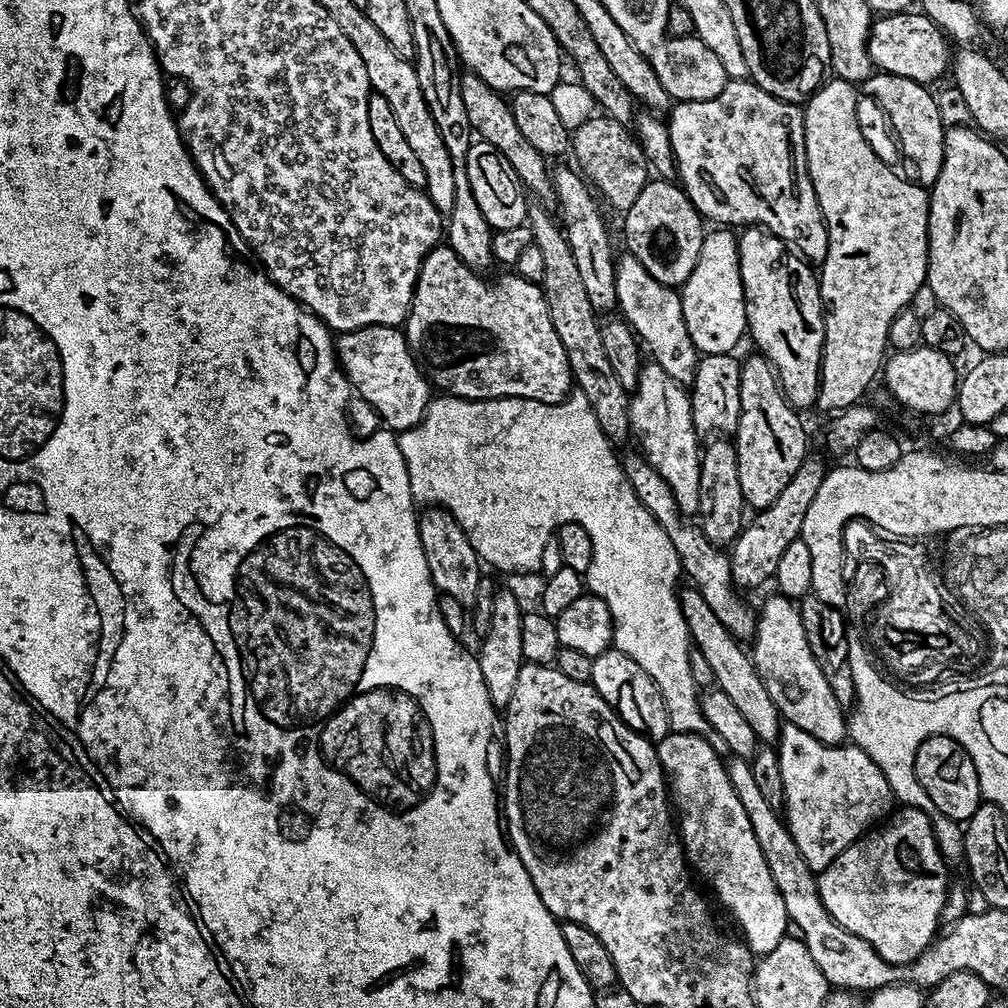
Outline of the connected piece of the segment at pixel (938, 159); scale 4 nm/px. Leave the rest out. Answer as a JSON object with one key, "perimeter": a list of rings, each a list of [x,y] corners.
{"perimeter":[[[883,71],[871,75],[862,84],[863,95],[865,92],[866,95],[873,96],[880,103],[881,110],[888,115],[888,120],[900,139],[900,148],[904,151],[905,158],[916,167],[915,179],[921,185],[931,186],[942,170],[946,123],[940,117],[940,108],[936,105],[935,98],[927,90],[929,89],[923,83]]]}

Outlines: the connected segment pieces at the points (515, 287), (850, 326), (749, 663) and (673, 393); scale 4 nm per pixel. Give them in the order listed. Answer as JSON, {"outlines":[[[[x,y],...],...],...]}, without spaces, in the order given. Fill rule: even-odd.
{"outlines":[[[[449,246],[433,248],[422,262],[412,309],[408,311],[402,331],[429,385],[459,400],[501,400],[513,396],[560,404],[568,399],[574,388],[572,371],[566,350],[562,350],[562,342],[554,330],[554,322],[550,322],[543,288],[517,274],[500,276],[493,286],[483,278],[479,271],[462,262]]],[[[837,78],[825,79],[824,83],[817,88],[816,92],[806,101],[804,108],[804,125],[806,126],[806,158],[808,159],[808,173],[814,186],[814,194],[818,198],[818,206],[824,215],[824,224],[828,228],[828,249],[823,264],[818,268],[818,279],[820,282],[820,299],[824,302],[824,353],[820,363],[820,394],[818,397],[819,407],[824,407],[828,414],[837,410],[850,408],[865,399],[864,396],[882,372],[882,365],[886,360],[886,349],[889,347],[888,332],[891,324],[901,311],[907,309],[912,301],[916,299],[920,287],[928,278],[928,197],[930,195],[927,187],[919,183],[907,180],[899,176],[878,153],[872,149],[870,141],[864,137],[860,129],[860,104],[856,101],[858,88],[855,83],[839,80]]],[[[695,586],[687,587],[681,587],[678,592],[680,615],[682,622],[688,627],[688,634],[692,637],[695,651],[700,652],[702,658],[710,662],[710,670],[714,670],[715,687],[719,691],[730,694],[734,706],[738,706],[739,712],[754,729],[757,741],[768,746],[775,745],[780,739],[782,717],[774,706],[774,698],[770,698],[751,655],[746,651],[745,645],[735,640],[730,630],[726,630],[726,626],[722,626],[722,621],[714,614],[714,610],[710,610],[706,598],[698,594]]],[[[655,362],[645,363],[640,370],[636,391],[631,393],[628,401],[628,413],[632,423],[631,435],[640,439],[639,451],[644,459],[662,474],[681,512],[688,518],[695,517],[700,510],[698,482],[702,440],[694,426],[692,398],[685,385],[674,382],[674,378]]]]}

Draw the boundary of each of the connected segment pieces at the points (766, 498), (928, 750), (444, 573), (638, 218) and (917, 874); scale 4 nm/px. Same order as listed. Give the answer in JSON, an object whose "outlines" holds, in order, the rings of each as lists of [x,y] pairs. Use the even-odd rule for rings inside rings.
{"outlines":[[[[755,355],[740,366],[740,425],[734,433],[734,443],[738,454],[738,483],[742,485],[745,505],[761,510],[775,503],[810,449],[800,421],[801,413],[784,397],[772,364],[764,355]]],[[[931,736],[923,740],[916,751],[914,770],[917,772],[920,788],[930,796],[934,806],[948,818],[967,822],[974,810],[978,810],[982,802],[980,779],[970,754],[966,754],[966,750],[954,738]]],[[[428,506],[419,513],[420,541],[422,554],[426,554],[426,566],[430,566],[432,585],[440,596],[455,598],[465,610],[476,606],[478,586],[482,579],[482,561],[480,554],[470,546],[470,538],[458,526],[458,522],[448,513],[448,509],[439,506]]],[[[649,179],[634,206],[623,213],[622,220],[627,251],[646,266],[650,278],[658,278],[658,282],[668,288],[682,286],[686,278],[690,278],[690,270],[694,270],[694,262],[698,262],[698,250],[702,250],[706,224],[679,183]]],[[[904,806],[899,810],[901,812],[896,817],[893,815],[887,821],[888,828],[882,829],[877,836],[861,836],[846,851],[838,854],[838,858],[834,858],[826,870],[819,872],[816,889],[822,898],[822,906],[826,906],[830,918],[834,918],[838,926],[874,946],[876,953],[886,962],[907,966],[914,963],[933,943],[937,935],[936,927],[942,924],[943,906],[950,887],[950,868],[940,851],[931,818],[918,808]]]]}

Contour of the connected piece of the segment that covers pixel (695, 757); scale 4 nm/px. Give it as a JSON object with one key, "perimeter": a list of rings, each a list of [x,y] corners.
{"perimeter":[[[673,731],[658,741],[656,753],[664,768],[670,800],[678,817],[678,836],[689,865],[708,879],[721,906],[736,919],[739,935],[752,953],[774,950],[790,932],[786,902],[778,894],[762,846],[754,838],[746,806],[742,806],[728,777],[725,761],[706,738]]]}

